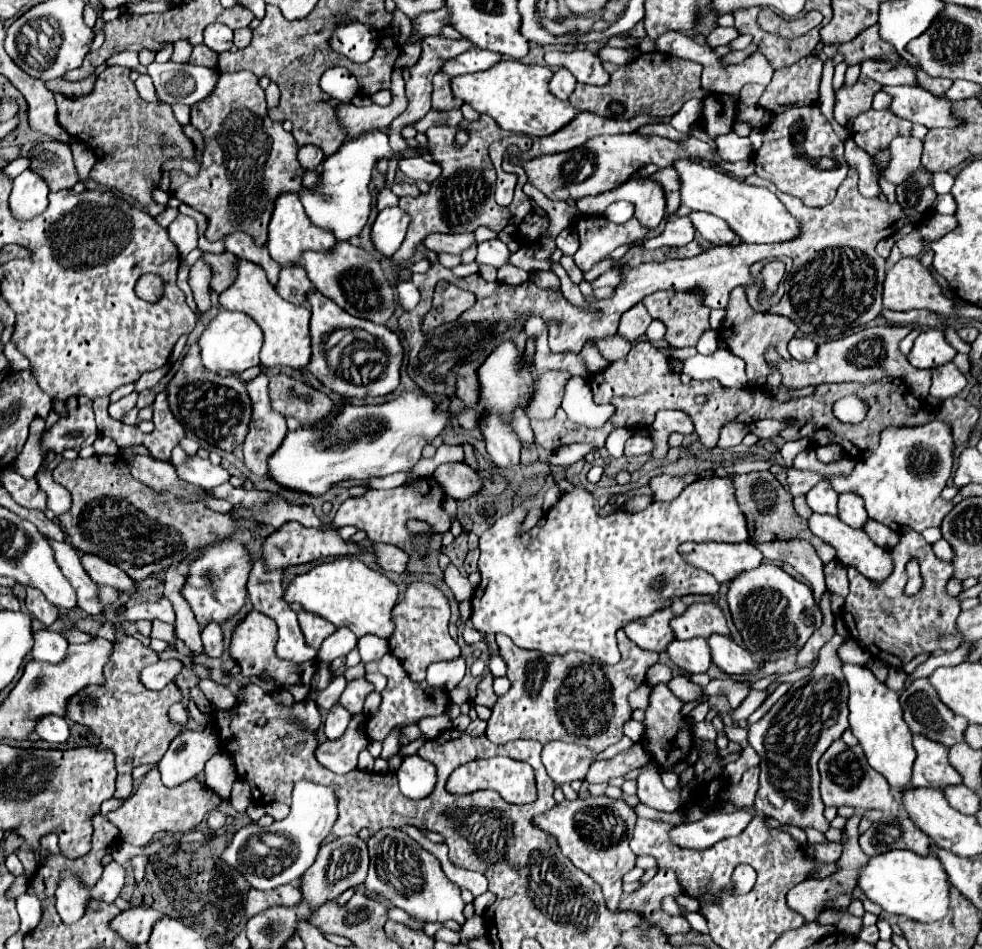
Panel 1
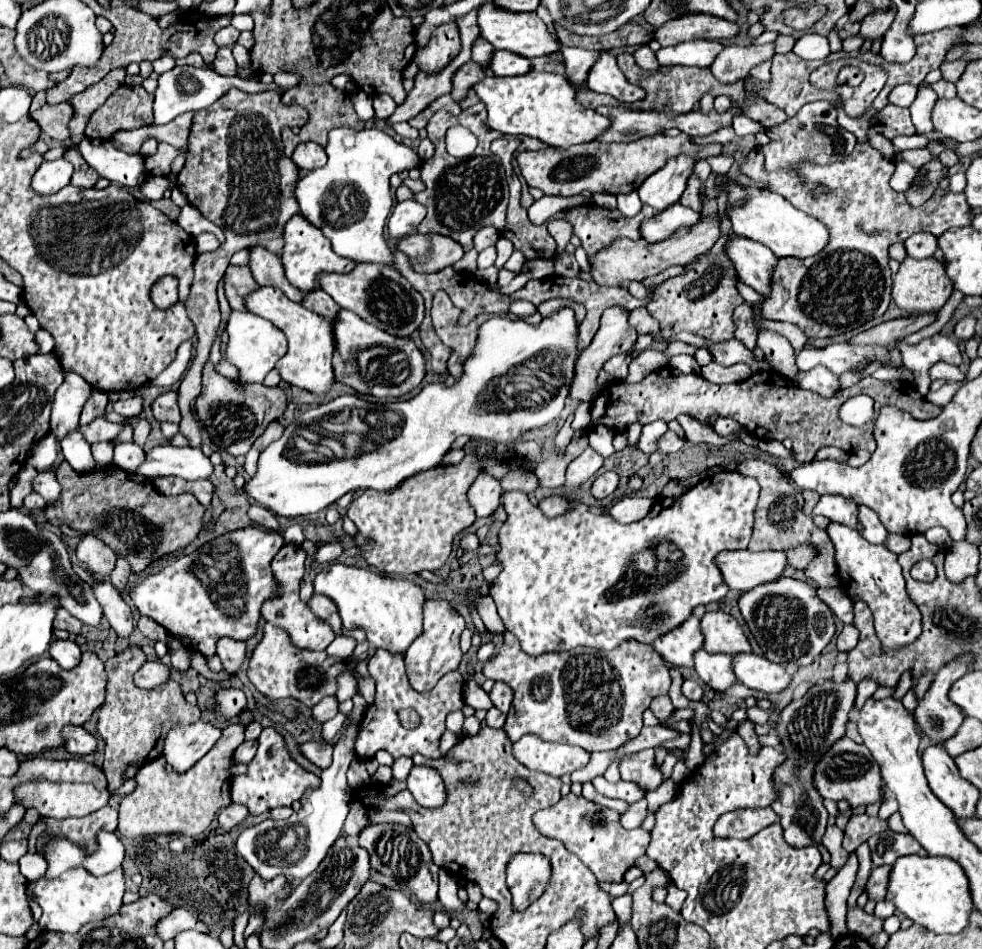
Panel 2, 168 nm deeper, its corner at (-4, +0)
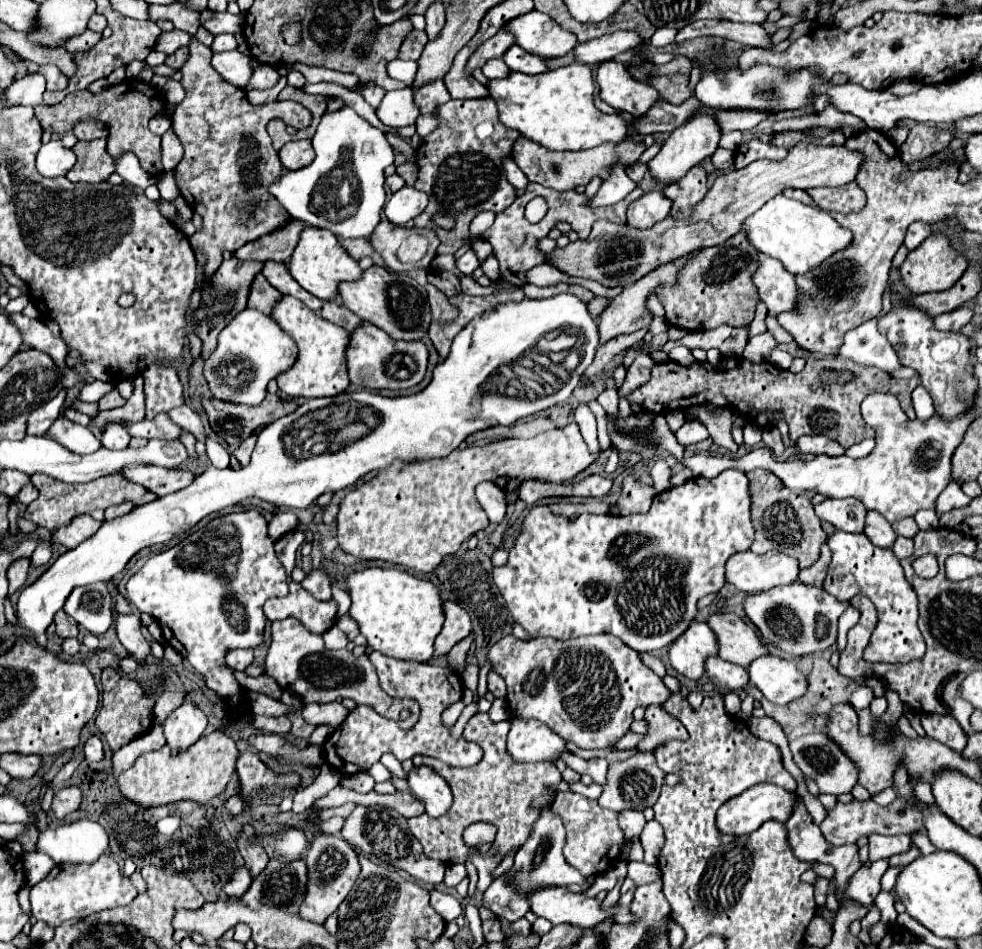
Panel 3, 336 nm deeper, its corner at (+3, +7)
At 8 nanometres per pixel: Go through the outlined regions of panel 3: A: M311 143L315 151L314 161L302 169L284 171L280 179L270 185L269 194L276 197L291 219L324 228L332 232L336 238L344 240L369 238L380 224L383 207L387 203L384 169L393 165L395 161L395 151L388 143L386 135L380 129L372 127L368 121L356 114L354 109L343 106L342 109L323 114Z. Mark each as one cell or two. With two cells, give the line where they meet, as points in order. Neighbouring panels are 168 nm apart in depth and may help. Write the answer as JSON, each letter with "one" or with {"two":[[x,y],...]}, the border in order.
{"A":"one"}

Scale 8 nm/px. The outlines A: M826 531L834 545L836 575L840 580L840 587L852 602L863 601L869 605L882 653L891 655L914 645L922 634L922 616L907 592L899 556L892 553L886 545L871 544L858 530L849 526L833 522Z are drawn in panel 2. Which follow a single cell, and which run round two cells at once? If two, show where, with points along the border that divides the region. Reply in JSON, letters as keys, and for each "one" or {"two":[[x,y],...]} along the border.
{"A":"one"}

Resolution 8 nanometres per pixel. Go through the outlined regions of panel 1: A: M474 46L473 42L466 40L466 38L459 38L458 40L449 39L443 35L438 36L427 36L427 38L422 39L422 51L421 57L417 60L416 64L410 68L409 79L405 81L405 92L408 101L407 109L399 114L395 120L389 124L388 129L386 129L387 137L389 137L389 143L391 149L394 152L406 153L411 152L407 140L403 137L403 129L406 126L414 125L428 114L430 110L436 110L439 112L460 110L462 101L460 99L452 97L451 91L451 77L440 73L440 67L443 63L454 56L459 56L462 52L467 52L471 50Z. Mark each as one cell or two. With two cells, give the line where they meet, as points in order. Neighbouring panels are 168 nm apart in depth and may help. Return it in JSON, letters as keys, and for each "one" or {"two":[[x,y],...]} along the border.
{"A":{"two":[[439,72],[431,79],[430,104],[432,108]]}}

